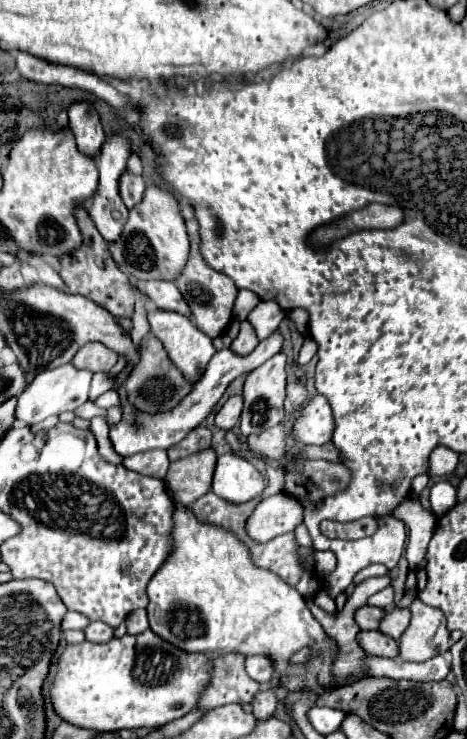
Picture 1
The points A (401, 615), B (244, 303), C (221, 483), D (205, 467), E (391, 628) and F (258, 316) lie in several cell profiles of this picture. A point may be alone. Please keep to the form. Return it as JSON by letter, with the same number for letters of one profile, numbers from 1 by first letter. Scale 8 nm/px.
{"A":1,"B":2,"C":3,"D":4,"E":1,"F":5}

